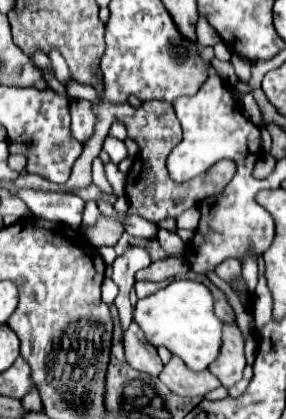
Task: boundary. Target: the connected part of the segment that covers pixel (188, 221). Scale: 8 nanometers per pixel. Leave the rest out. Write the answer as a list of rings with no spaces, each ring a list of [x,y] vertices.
[[[198,208],[186,210],[184,214],[180,214],[180,216],[176,218],[176,226],[178,226],[178,228],[188,228],[188,230],[196,230],[198,222],[200,222],[200,212],[198,212]]]

